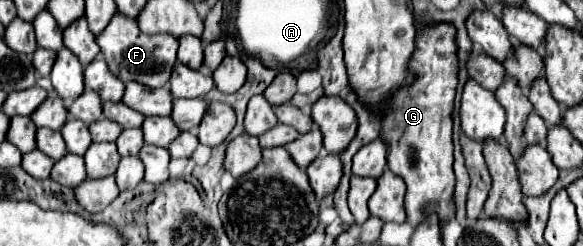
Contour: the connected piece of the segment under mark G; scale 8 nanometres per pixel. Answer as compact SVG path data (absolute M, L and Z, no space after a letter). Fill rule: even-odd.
M433 25L417 33L417 49L411 59L411 69L419 75L417 81L411 87L405 87L403 91L395 93L393 109L387 113L381 121L383 125L383 139L389 145L387 163L393 173L403 177L407 185L405 195L405 211L407 211L407 223L415 229L421 221L425 221L427 215L437 215L439 223L445 225L447 217L455 215L455 173L453 173L453 141L451 141L451 109L453 109L453 97L457 87L457 57L455 57L457 45L455 45L455 29L451 25Z

